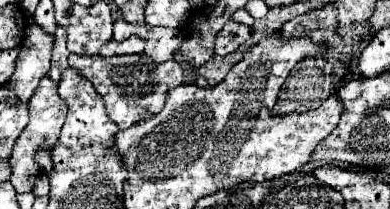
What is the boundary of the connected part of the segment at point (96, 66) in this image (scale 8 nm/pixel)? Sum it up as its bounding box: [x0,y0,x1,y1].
[70,55,184,131]

